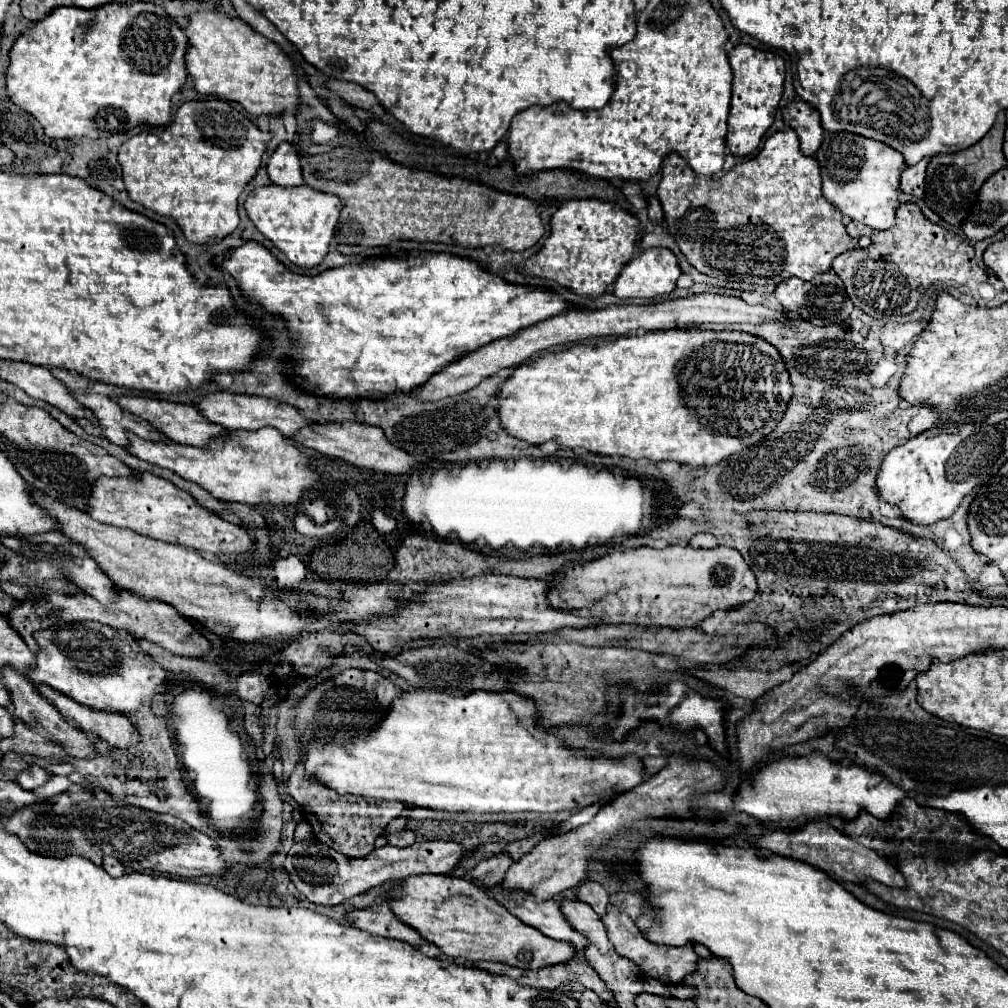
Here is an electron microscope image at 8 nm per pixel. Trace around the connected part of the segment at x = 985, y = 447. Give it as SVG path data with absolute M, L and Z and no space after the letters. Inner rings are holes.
M971 424L955 428L931 428L919 436L913 436L903 446L887 452L883 458L875 488L881 502L897 506L901 516L913 524L933 524L951 516L961 500L977 486L981 480L997 472L997 446L1001 454L1001 434L987 434Z

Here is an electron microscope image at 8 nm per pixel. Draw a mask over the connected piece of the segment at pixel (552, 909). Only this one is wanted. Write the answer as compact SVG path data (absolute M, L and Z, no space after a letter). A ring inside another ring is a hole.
M493 888L487 892L493 898L497 898L499 904L507 906L521 922L537 928L541 934L545 934L553 940L569 942L577 952L585 952L585 948L589 946L587 936L577 932L575 928L571 928L571 924L567 922L565 914L561 912L561 908L555 900L545 900L543 904L535 904L535 902L527 900L527 904L519 904L519 908L511 908L511 904L507 904L507 900L503 900L503 896L495 896Z

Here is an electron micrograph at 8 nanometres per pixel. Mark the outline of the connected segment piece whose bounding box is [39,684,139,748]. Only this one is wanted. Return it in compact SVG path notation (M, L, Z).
M39 686L39 692L55 702L57 710L63 718L69 718L71 722L77 722L81 730L85 730L89 736L101 738L109 742L115 748L127 748L139 740L137 732L131 726L131 720L123 714L109 714L109 712L97 712L85 704L79 704L71 698L65 698L63 694L57 694L55 690L47 686Z

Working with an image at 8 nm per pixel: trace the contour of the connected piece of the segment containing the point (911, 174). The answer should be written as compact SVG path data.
M923 158L915 166L907 166L901 174L901 192L921 198L923 196L923 184L925 184L925 168L929 164L929 158Z

